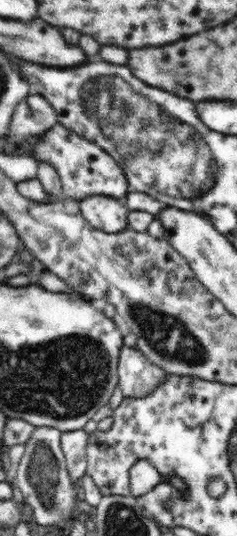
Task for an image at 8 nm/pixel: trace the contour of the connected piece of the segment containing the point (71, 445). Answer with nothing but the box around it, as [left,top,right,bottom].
[61,429,89,485]

